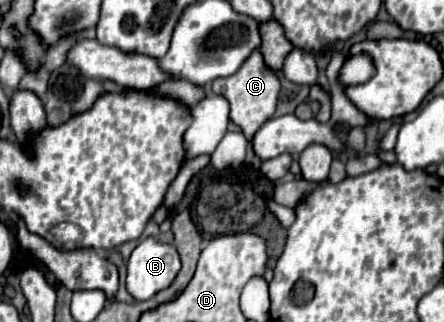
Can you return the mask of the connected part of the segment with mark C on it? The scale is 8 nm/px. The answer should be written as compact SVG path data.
M254 50L236 74L226 76L226 78L216 78L212 82L212 92L218 94L218 96L224 96L230 102L230 120L236 126L240 126L244 136L250 140L254 136L256 128L260 128L260 124L264 124L268 118L274 116L278 96L280 96L280 80L264 64L262 54L258 50Z

